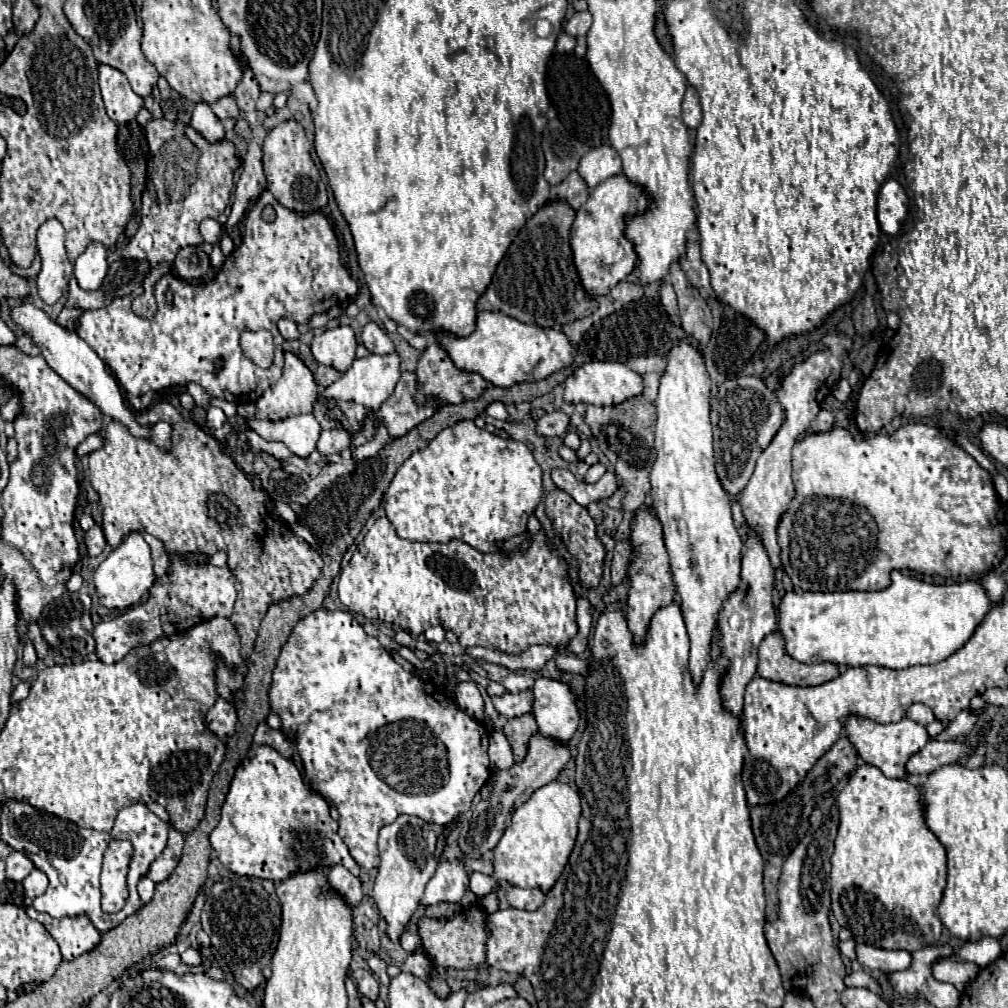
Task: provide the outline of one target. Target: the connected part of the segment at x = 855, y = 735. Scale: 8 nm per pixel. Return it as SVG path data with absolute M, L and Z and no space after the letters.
M851 716L845 722L843 734L853 742L853 746L857 748L859 756L865 762L877 766L887 778L905 778L907 776L907 770L905 770L907 760L929 742L927 730L909 718L901 718L895 724L879 724L879 722L861 718L861 716Z

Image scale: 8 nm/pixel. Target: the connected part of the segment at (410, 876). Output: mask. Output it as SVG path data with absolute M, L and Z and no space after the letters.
M401 814L395 822L383 826L379 832L381 864L375 876L373 900L379 906L379 912L387 922L385 932L391 942L399 942L401 934L405 932L411 916L415 914L419 906L425 884L435 874L435 868L437 868L435 842L437 842L437 834L433 826L423 822L417 816L407 816L407 814Z

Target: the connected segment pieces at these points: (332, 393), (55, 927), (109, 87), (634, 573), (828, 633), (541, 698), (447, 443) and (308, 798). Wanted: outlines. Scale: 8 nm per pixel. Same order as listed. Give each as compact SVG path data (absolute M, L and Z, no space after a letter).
M371 354L367 358L359 358L351 364L351 368L339 378L335 380L331 386L327 386L323 392L317 394L317 398L327 398L327 400L351 400L357 404L363 404L369 410L379 410L379 406L393 394L395 384L399 380L401 372L399 372L399 356L397 354L389 354L389 356L377 356Z
M27 908L27 914L33 920L41 922L47 928L47 932L57 940L65 960L73 960L73 958L93 950L101 940L99 930L93 926L93 922L89 918L79 916L79 918L55 920L49 914L37 912L35 908Z
M99 66L99 86L105 100L105 110L117 124L133 122L143 108L143 98L137 96L123 72L113 66Z
M643 510L641 514L635 516L635 528L631 534L631 542L637 546L637 558L629 562L629 596L627 596L627 620L629 620L629 630L633 632L635 640L641 640L647 632L647 624L653 616L653 612L665 604L669 604L675 596L673 590L673 578L669 570L669 558L667 550L663 544L663 532L661 532L661 522L657 516L649 510Z
M899 570L891 572L891 586L879 592L787 592L781 600L779 606L779 630L785 638L785 648L787 652L803 662L803 664L819 664L819 662L835 662L837 666L865 666L865 664L875 664L875 666L885 666L885 668L909 668L915 664L935 664L941 662L945 658L949 658L953 652L957 652L975 632L975 628L983 622L983 618L987 616L987 612L991 610L991 600L985 592L985 588L981 586L981 580L967 580L961 584L927 584L923 580L915 580L911 576L903 576Z
M539 676L533 686L533 696L533 716L537 718L539 734L567 744L579 726L579 710L569 686Z
M463 420L441 430L427 448L401 464L385 492L385 512L405 540L431 544L459 538L479 552L493 552L495 542L527 530L527 518L543 498L541 476L523 442L503 440Z
M255 744L233 776L221 820L209 838L221 864L239 876L281 882L297 872L337 864L359 876L359 866L337 834L337 828L337 822L329 816L329 804L303 782L297 766L271 746Z

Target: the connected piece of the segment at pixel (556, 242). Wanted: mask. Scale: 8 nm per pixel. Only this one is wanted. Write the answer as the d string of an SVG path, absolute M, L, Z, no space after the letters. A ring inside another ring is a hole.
M563 200L547 202L535 216L527 220L515 236L507 254L497 266L493 282L477 302L477 310L503 312L523 324L563 326L577 320L577 282L579 274L573 264L569 230L575 220L575 210ZM563 272L563 282L561 282Z

